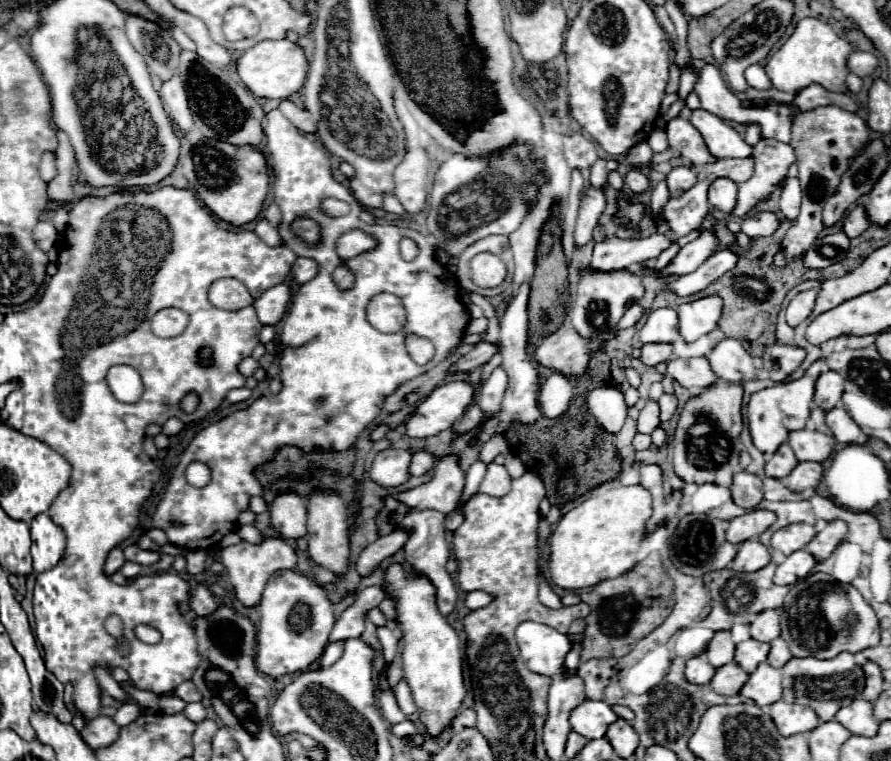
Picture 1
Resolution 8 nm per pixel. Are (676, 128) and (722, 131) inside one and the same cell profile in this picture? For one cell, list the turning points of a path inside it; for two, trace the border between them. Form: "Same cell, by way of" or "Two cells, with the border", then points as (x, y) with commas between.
Two cells, with the border (688, 116), (693, 127), (703, 136), (711, 155), (716, 157), (716, 160)

